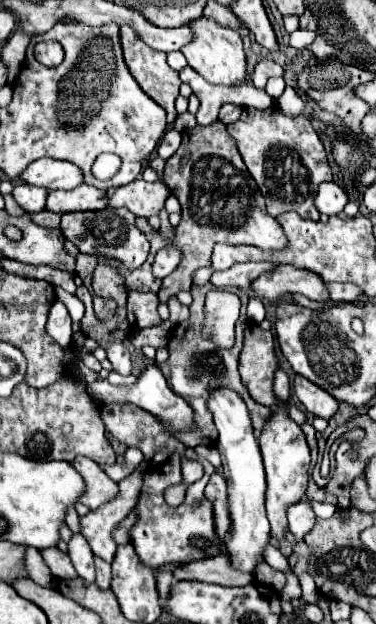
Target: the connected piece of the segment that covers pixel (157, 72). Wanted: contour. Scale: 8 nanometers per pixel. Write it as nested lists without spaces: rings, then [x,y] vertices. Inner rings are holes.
[[[121,25],[121,45],[123,45],[123,57],[125,63],[131,71],[131,75],[135,77],[135,81],[139,83],[139,87],[157,103],[167,111],[167,123],[173,125],[175,117],[177,117],[177,109],[175,109],[175,99],[179,95],[179,73],[173,71],[167,61],[165,61],[165,53],[161,51],[153,51],[147,43],[141,41],[141,37],[129,27],[129,25]]]

